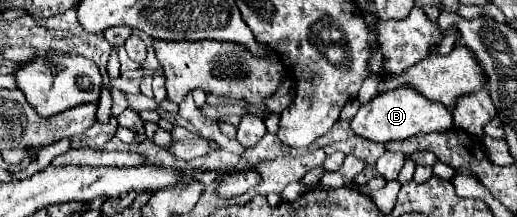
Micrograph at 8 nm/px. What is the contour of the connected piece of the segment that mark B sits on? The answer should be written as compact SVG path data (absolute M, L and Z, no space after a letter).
M401 86L399 90L387 90L377 94L371 102L363 104L355 118L351 120L351 128L357 136L373 140L373 142L389 142L389 140L407 140L417 134L427 132L445 132L453 128L453 114L443 104L421 96L415 88Z

